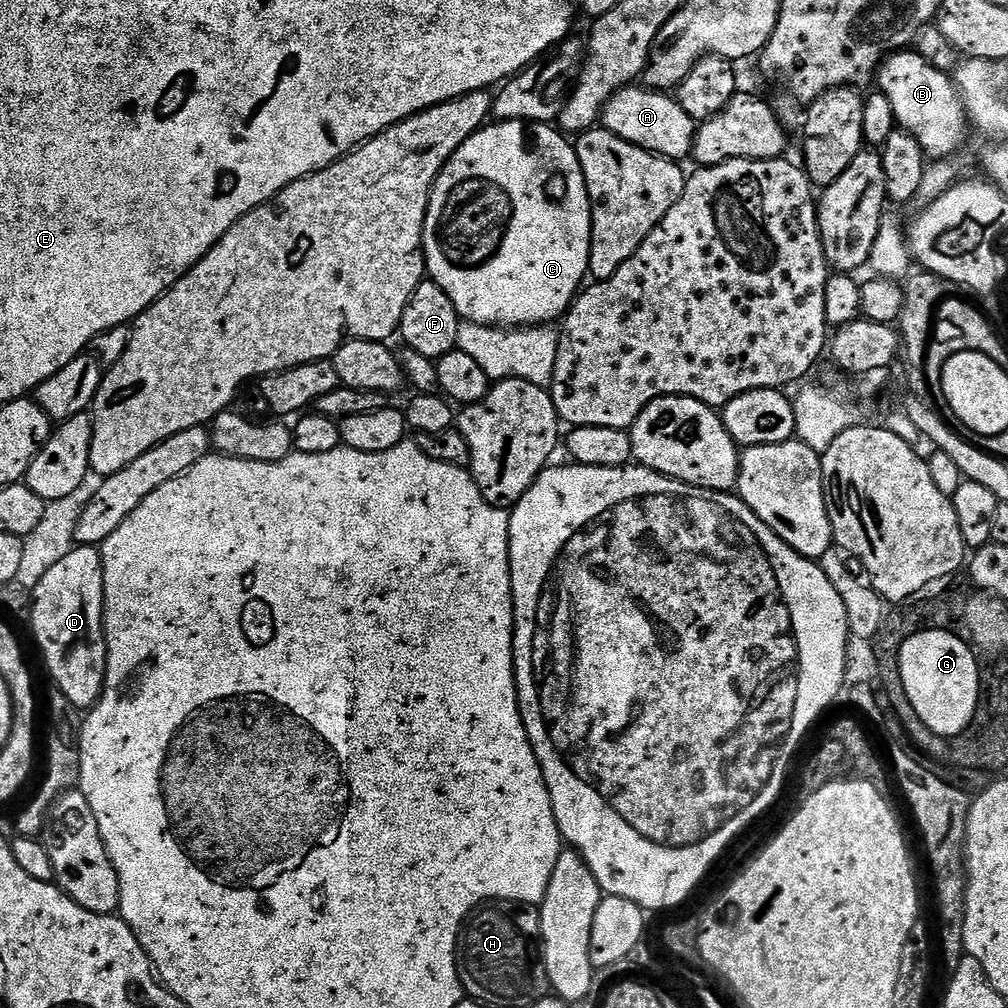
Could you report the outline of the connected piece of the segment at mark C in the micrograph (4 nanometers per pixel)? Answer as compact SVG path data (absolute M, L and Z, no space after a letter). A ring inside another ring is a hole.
M492 122L466 138L438 174L424 223L424 262L427 275L454 302L465 321L540 326L552 322L548 320L559 321L581 291L589 275L592 203L576 149L567 139L552 124Z

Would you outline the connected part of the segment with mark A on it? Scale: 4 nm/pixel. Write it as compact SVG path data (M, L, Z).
M647 86L620 88L606 102L599 123L610 134L655 156L664 156L677 162L683 161L683 156L692 156L692 143L698 127L697 121L692 120L686 110L682 110L679 100L667 91L653 90Z

